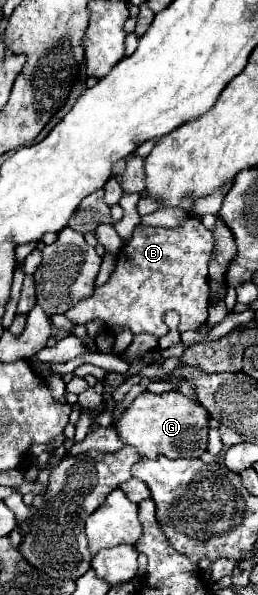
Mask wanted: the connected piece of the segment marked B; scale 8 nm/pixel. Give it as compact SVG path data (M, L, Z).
M187 215L177 227L151 227L139 223L133 239L121 249L109 281L65 315L75 325L79 325L79 321L103 319L113 335L119 335L121 329L127 327L133 335L151 333L161 337L169 331L161 315L177 311L181 315L179 331L193 331L207 321L207 267L211 253L213 233L193 215Z

